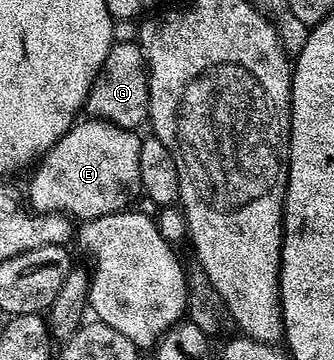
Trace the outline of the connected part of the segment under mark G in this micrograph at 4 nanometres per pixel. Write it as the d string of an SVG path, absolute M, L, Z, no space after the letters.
M117 41L110 48L106 60L100 66L98 76L88 93L86 110L93 119L113 122L124 130L136 130L149 121L148 113L148 67L144 51L135 41Z

